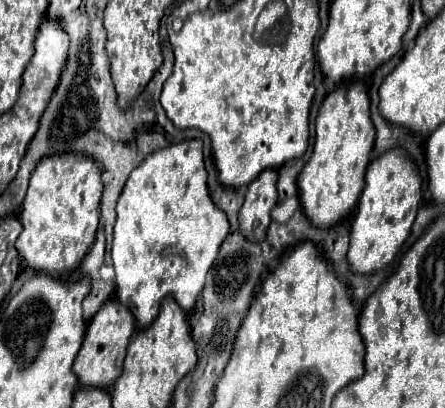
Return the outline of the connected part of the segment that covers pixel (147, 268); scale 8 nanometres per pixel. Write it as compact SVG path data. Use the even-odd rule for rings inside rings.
M199 139L159 149L133 169L117 201L111 251L115 295L135 315L141 329L153 323L165 297L173 297L183 311L195 307L227 231L227 215L209 197ZM163 249L171 249L171 255L161 257Z

